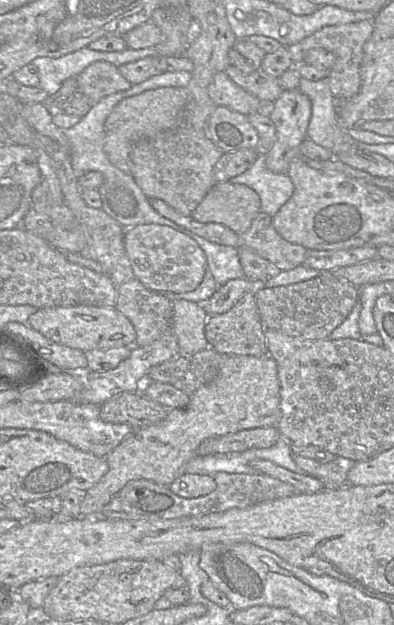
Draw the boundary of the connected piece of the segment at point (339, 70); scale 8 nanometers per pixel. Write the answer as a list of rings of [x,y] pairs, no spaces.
[[[364,19],[357,22],[324,26],[300,42],[288,46],[288,52],[293,66],[303,63],[305,53],[313,48],[324,48],[332,52],[336,61],[328,70],[329,88],[337,100],[346,100],[358,93],[361,87],[360,67],[364,54],[364,44],[370,39],[373,32],[373,20]]]

